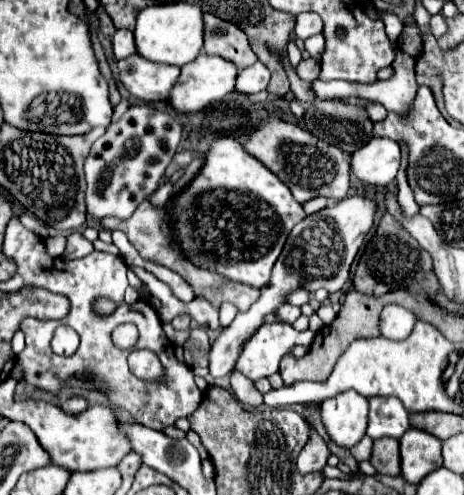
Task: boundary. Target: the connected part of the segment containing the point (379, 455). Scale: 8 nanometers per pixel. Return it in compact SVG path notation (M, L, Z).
M378 438L378 440L374 440L370 462L378 470L378 474L398 476L400 474L398 440L394 440L394 438Z

